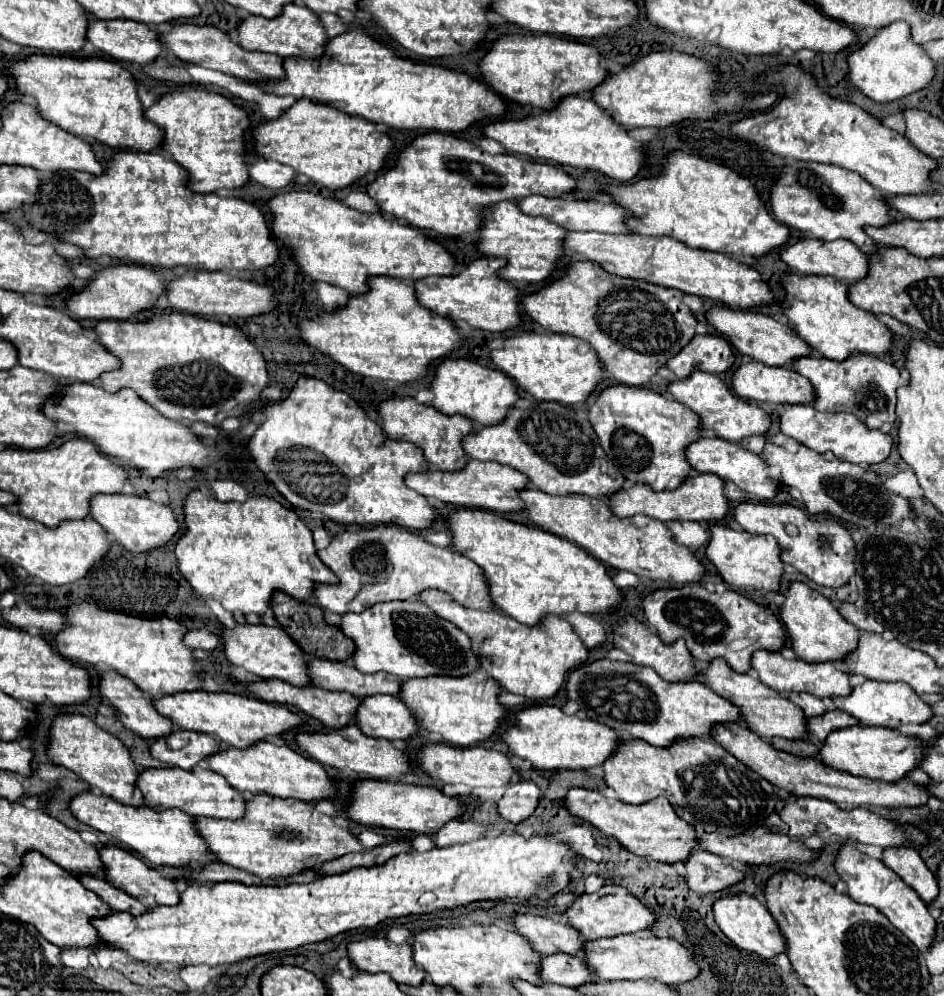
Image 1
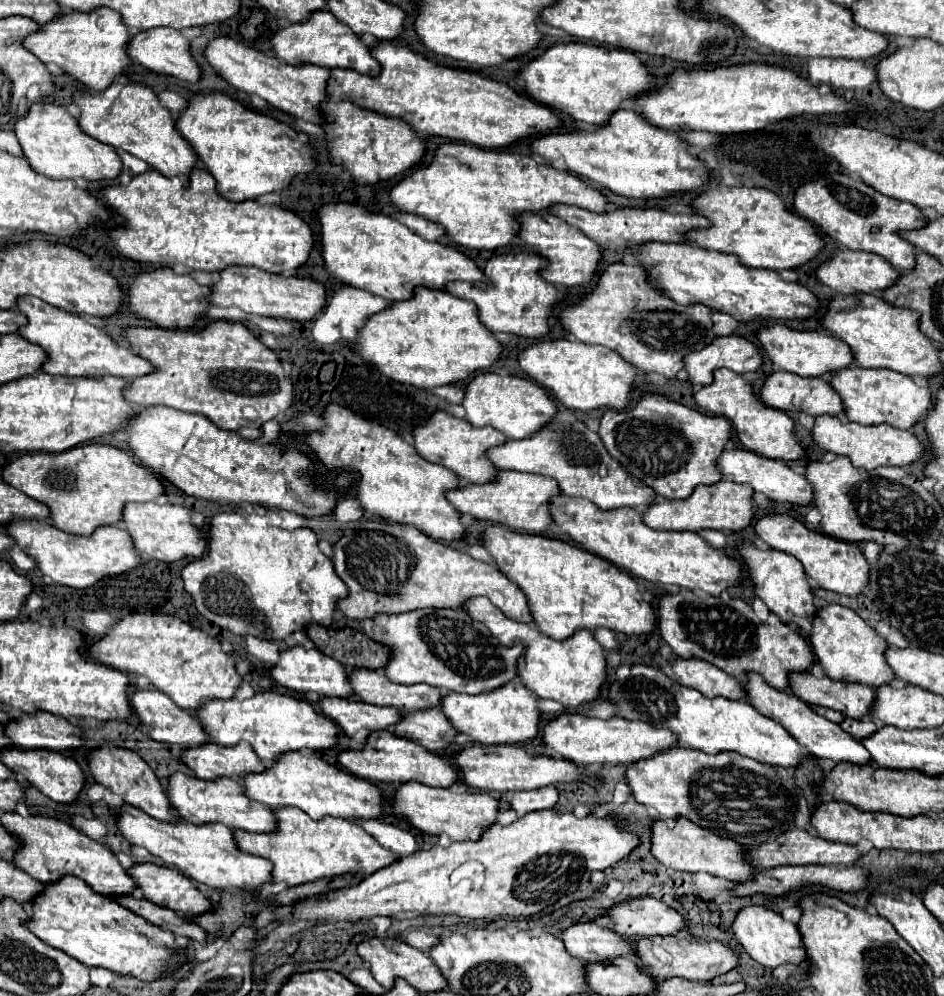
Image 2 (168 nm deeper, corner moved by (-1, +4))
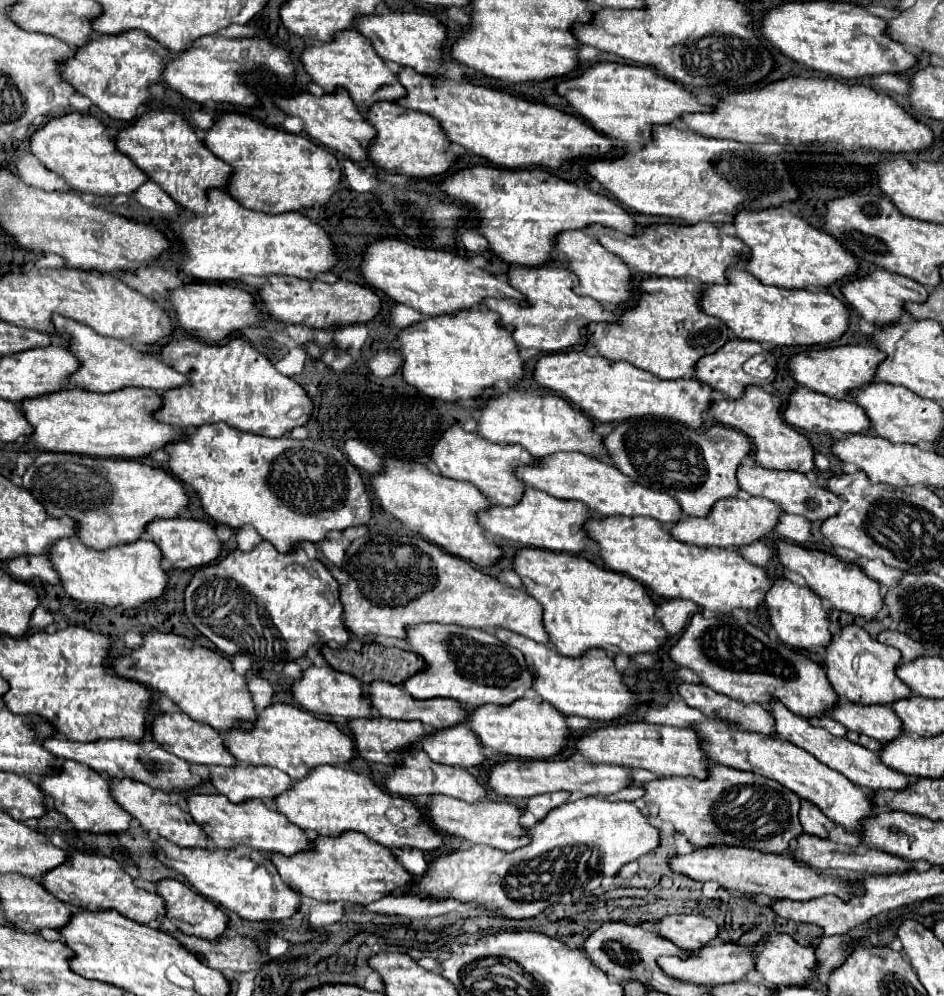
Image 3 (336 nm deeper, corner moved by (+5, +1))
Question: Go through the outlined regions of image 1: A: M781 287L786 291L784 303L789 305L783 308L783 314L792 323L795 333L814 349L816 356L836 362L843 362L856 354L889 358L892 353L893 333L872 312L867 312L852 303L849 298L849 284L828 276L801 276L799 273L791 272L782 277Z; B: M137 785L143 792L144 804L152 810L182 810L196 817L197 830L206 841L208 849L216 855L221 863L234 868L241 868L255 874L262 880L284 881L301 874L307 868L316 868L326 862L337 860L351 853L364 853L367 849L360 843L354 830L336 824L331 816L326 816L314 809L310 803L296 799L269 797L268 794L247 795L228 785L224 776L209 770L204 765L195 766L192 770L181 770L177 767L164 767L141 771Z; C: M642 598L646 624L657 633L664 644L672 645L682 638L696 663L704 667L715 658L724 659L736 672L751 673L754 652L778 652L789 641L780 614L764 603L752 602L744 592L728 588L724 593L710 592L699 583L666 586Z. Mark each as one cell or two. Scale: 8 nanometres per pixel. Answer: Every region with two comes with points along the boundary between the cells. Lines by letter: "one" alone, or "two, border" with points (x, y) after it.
A: one
B: two, border (250, 796), (245, 802), (243, 816), (238, 820), (204, 816), (196, 817)
C: one

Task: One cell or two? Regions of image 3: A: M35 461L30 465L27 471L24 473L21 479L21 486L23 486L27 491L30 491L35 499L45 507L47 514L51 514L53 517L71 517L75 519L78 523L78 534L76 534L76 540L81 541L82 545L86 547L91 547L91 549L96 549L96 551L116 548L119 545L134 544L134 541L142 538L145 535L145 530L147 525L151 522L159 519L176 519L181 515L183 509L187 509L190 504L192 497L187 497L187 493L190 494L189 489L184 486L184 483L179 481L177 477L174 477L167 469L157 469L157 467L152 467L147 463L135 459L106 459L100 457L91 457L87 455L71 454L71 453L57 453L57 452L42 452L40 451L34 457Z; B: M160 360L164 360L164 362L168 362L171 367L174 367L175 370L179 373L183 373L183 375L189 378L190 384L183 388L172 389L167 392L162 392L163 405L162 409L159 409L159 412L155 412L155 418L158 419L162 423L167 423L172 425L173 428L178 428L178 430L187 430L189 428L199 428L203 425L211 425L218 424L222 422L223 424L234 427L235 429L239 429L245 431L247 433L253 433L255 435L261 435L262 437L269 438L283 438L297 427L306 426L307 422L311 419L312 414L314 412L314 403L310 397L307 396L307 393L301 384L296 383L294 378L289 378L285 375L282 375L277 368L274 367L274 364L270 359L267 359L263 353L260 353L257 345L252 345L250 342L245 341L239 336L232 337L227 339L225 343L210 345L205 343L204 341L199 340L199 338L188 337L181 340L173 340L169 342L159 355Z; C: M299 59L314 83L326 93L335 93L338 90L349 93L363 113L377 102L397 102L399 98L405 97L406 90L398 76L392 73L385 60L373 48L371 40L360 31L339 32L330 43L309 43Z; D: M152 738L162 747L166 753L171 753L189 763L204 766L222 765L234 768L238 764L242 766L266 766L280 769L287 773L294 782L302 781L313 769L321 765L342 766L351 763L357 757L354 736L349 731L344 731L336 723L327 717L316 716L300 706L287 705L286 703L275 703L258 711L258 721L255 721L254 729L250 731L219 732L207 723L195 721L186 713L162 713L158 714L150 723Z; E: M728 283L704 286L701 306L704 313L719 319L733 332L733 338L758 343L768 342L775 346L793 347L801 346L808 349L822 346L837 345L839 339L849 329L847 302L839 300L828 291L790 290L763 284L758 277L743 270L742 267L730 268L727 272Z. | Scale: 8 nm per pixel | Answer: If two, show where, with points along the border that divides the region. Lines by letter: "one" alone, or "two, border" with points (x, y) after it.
A: one
B: one
C: one
D: two, border (222, 732), (221, 736), (226, 748), (238, 763)
E: one

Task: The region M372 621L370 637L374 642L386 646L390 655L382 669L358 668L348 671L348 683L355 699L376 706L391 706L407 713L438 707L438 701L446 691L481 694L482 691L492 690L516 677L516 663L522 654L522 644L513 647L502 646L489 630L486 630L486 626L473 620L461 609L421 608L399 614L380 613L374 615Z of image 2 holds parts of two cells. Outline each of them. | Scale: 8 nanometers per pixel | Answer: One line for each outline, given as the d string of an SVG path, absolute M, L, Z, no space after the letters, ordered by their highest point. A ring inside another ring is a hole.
M421 608L399 614L374 615L371 638L390 651L382 668L389 681L398 684L424 683L443 692L481 694L506 684L516 677L516 663L522 644L505 647L486 626L461 609Z
M350 669L348 683L355 699L376 706L391 706L407 713L422 708L438 707L442 689L429 684L398 684L387 679L382 669Z

